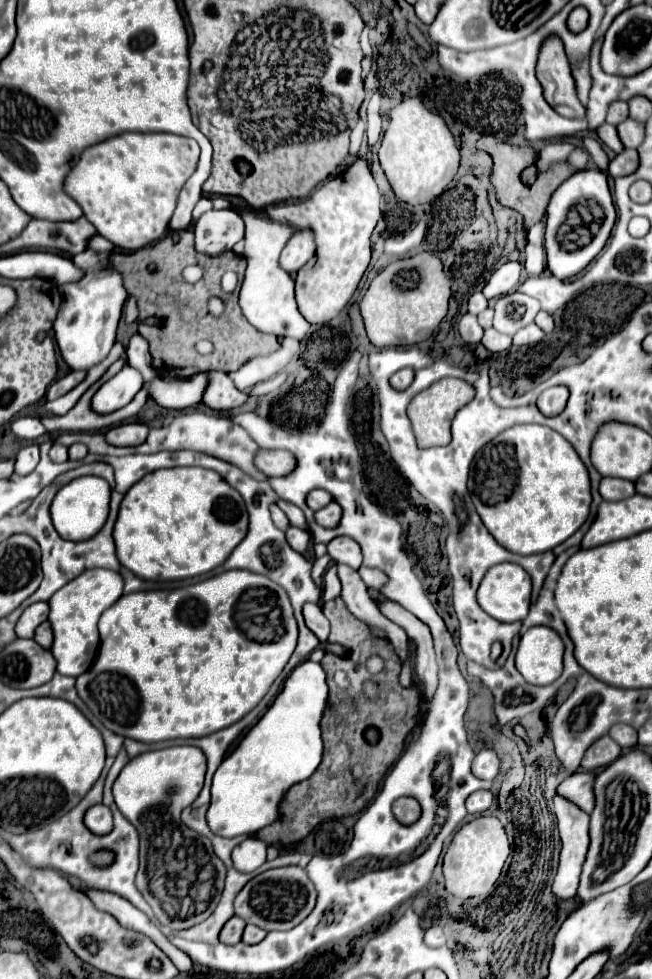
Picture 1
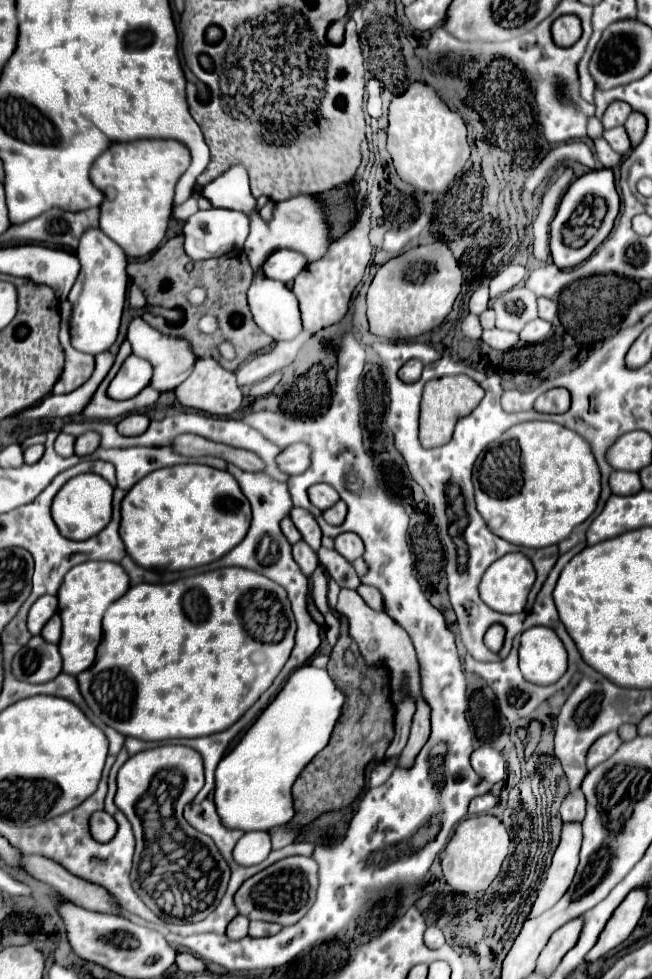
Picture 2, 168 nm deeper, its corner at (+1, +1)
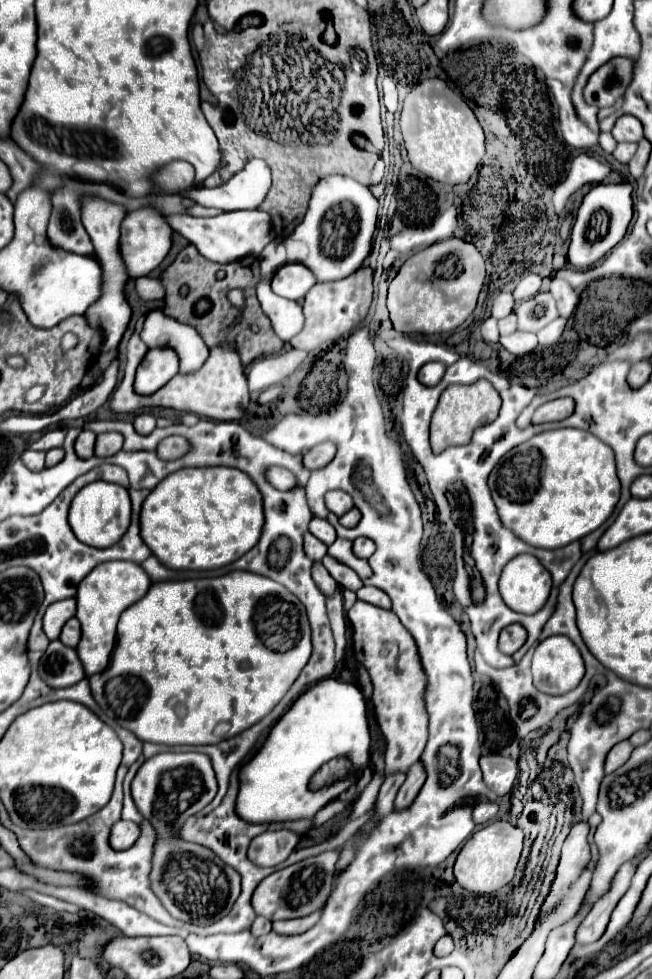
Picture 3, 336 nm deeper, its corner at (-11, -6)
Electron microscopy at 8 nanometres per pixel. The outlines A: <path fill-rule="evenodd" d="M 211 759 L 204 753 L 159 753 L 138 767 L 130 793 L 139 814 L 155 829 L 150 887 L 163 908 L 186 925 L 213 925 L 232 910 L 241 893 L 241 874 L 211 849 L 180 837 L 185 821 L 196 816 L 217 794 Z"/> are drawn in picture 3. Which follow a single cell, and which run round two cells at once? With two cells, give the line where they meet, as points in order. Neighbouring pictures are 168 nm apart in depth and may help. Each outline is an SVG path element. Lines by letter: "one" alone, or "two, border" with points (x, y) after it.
A: one

